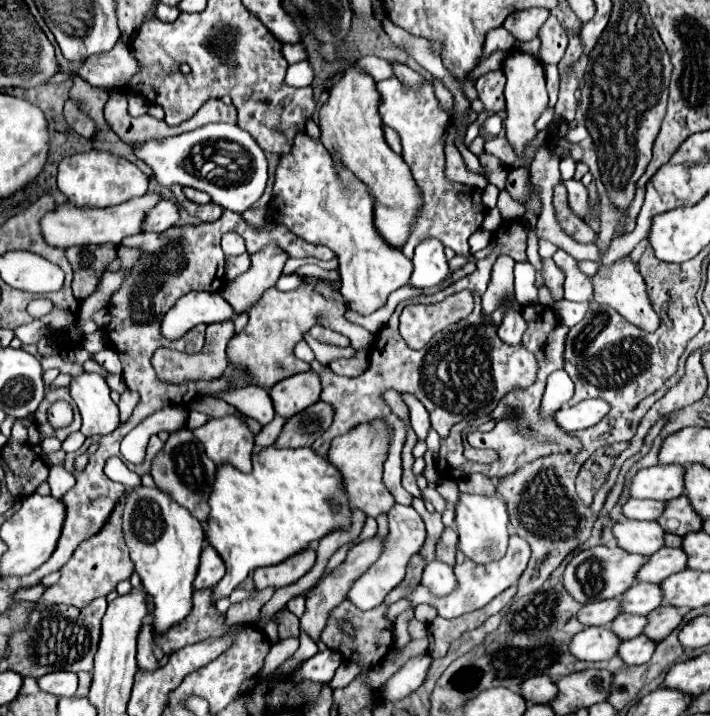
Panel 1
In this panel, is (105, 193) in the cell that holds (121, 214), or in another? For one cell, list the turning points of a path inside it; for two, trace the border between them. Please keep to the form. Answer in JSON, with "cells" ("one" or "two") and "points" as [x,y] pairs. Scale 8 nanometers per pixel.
{"cells":"two","points":[[67,202],[80,209],[106,208],[121,205],[136,197],[142,197],[147,192]]}

